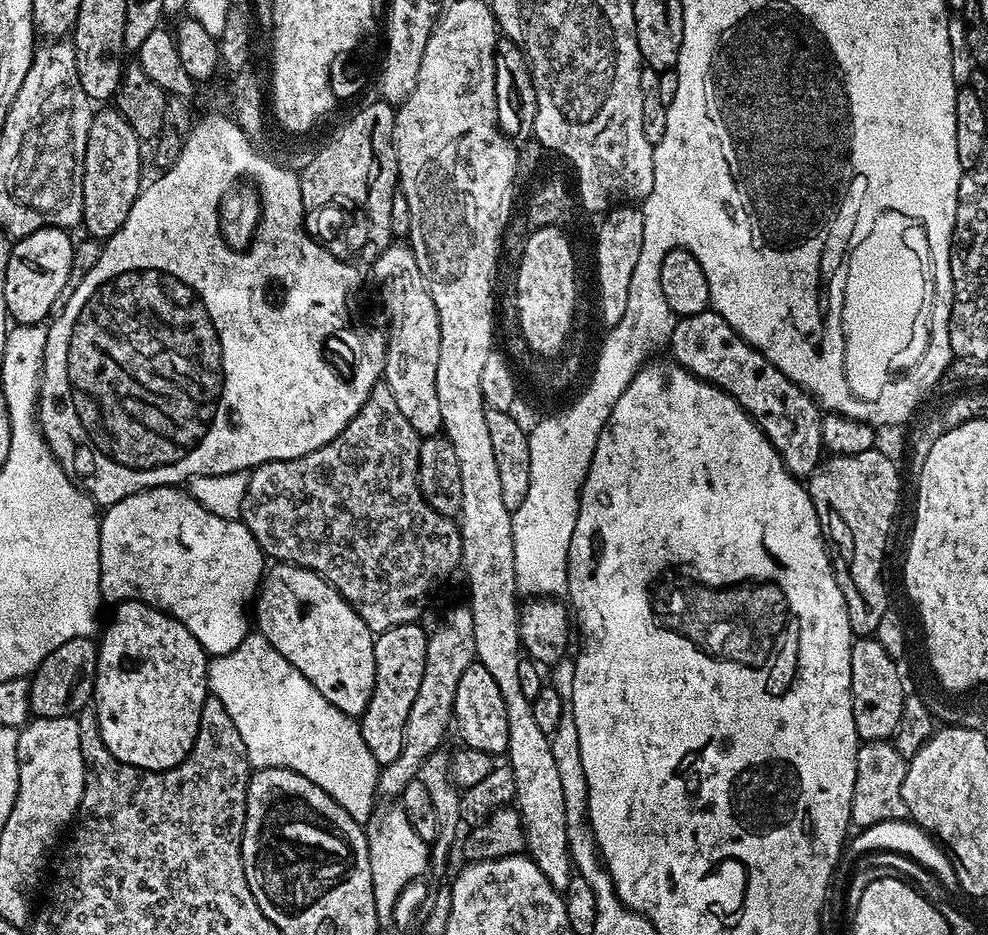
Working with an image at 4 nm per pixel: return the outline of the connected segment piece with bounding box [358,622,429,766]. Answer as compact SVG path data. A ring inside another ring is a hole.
M419 623L394 626L390 630L379 633L374 639L374 688L366 710L358 718L362 742L366 742L370 754L381 766L394 762L398 754L402 754L402 738L406 726L406 714L410 714L410 706L414 706L414 698L418 695L418 686L422 686L422 670L426 670L426 646L429 633L420 629Z

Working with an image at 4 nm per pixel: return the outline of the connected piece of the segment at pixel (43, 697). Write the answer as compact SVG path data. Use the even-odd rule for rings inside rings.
M79 636L70 642L62 642L58 650L46 654L46 658L37 666L30 676L30 710L36 718L62 718L76 716L83 708L89 707L93 699L92 691L96 681L96 667L98 666L98 644L93 637Z

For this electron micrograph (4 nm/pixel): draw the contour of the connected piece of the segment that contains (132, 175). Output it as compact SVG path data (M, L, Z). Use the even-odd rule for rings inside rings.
M104 106L101 110L93 111L90 122L90 134L86 138L86 158L84 159L84 177L82 178L82 228L89 237L101 242L114 235L126 222L126 214L130 214L130 206L138 198L142 187L142 173L140 168L139 148L141 140L134 130L130 130L130 122L122 118L115 107Z

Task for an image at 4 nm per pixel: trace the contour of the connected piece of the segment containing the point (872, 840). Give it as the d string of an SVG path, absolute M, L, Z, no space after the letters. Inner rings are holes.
M893 820L889 822L875 823L866 829L861 829L855 833L847 843L844 851L844 861L837 865L834 873L835 878L829 885L829 895L827 900L824 901L823 915L828 919L836 917L844 906L844 882L850 866L847 860L852 862L858 856L862 856L868 852L894 852L902 854L922 867L930 870L939 880L939 882L950 891L957 893L960 889L960 884L957 882L957 875L954 873L952 860L949 858L948 853L944 851L943 847L935 840L935 837L929 835L920 825L913 821L907 820Z

